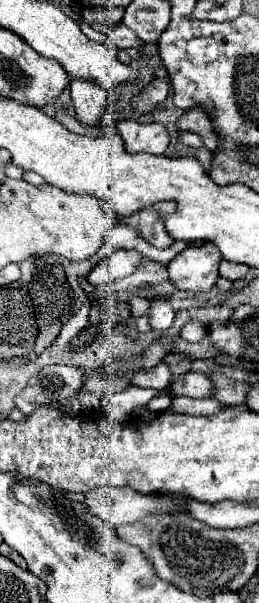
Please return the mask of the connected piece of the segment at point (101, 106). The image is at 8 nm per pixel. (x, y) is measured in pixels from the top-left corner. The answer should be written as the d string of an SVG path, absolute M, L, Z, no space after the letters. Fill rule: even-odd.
M70 83L70 97L76 119L88 127L100 127L102 113L106 111L106 95L108 93L102 91L102 87L94 87L94 83Z

